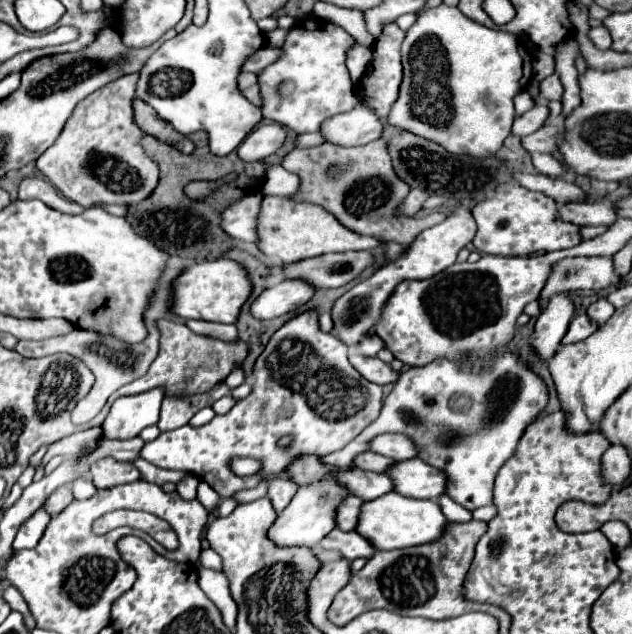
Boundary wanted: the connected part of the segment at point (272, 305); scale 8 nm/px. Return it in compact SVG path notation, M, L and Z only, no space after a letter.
M284 279L282 283L266 289L250 307L256 319L274 319L296 311L314 297L316 289L302 279Z

